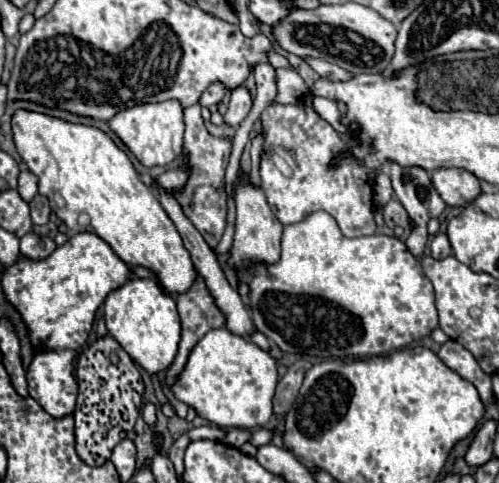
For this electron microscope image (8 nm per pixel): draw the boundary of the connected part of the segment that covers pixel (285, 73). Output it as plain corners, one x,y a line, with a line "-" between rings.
277,70
277,88
279,92
275,102
285,102
285,104
299,102
303,94
307,94
305,82
297,78
297,72
291,72
291,70

